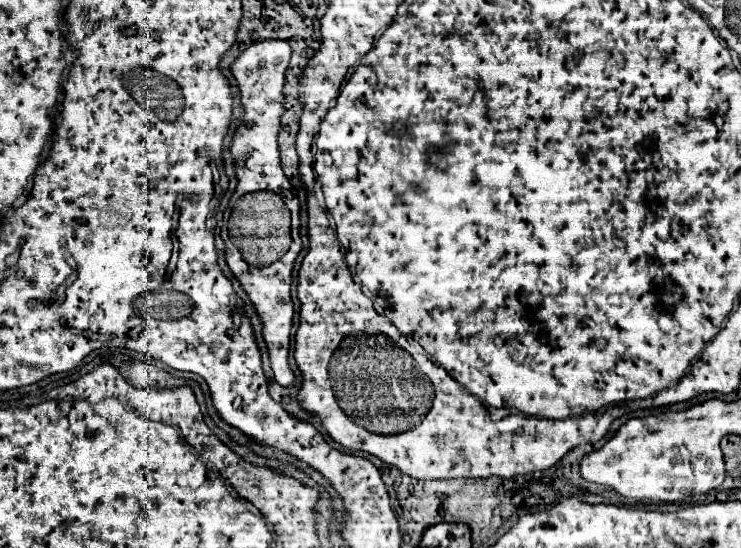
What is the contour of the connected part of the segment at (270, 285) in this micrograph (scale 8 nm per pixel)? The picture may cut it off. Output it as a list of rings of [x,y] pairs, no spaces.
[[[222,231],[222,239],[226,239],[226,263],[232,269],[232,273],[236,275],[236,279],[242,283],[244,291],[248,293],[250,301],[256,307],[256,313],[262,317],[264,323],[264,341],[270,353],[270,361],[272,361],[272,371],[274,371],[274,379],[276,383],[290,387],[294,385],[296,377],[290,369],[288,363],[288,349],[290,349],[290,329],[292,329],[292,315],[294,315],[294,307],[292,307],[292,297],[290,297],[290,287],[292,287],[292,269],[294,269],[294,261],[302,249],[302,241],[300,235],[294,233],[292,235],[292,245],[288,249],[286,255],[282,255],[276,263],[268,265],[268,267],[254,267],[250,263],[246,263],[238,251],[238,247],[230,241],[228,231]]]

